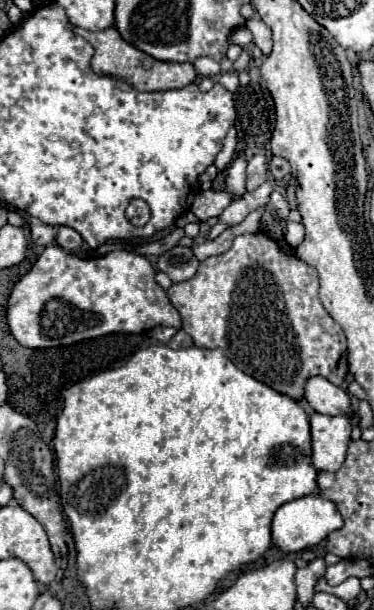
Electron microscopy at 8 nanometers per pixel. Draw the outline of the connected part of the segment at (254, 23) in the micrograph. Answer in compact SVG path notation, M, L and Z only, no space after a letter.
M257 16L247 19L245 25L253 32L253 42L257 48L263 52L263 56L267 56L271 52L271 30Z

